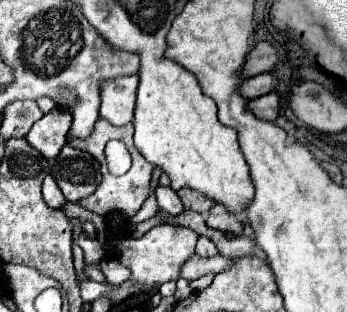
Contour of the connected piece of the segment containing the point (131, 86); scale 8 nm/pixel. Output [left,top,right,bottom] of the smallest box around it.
[99,75,137,127]

